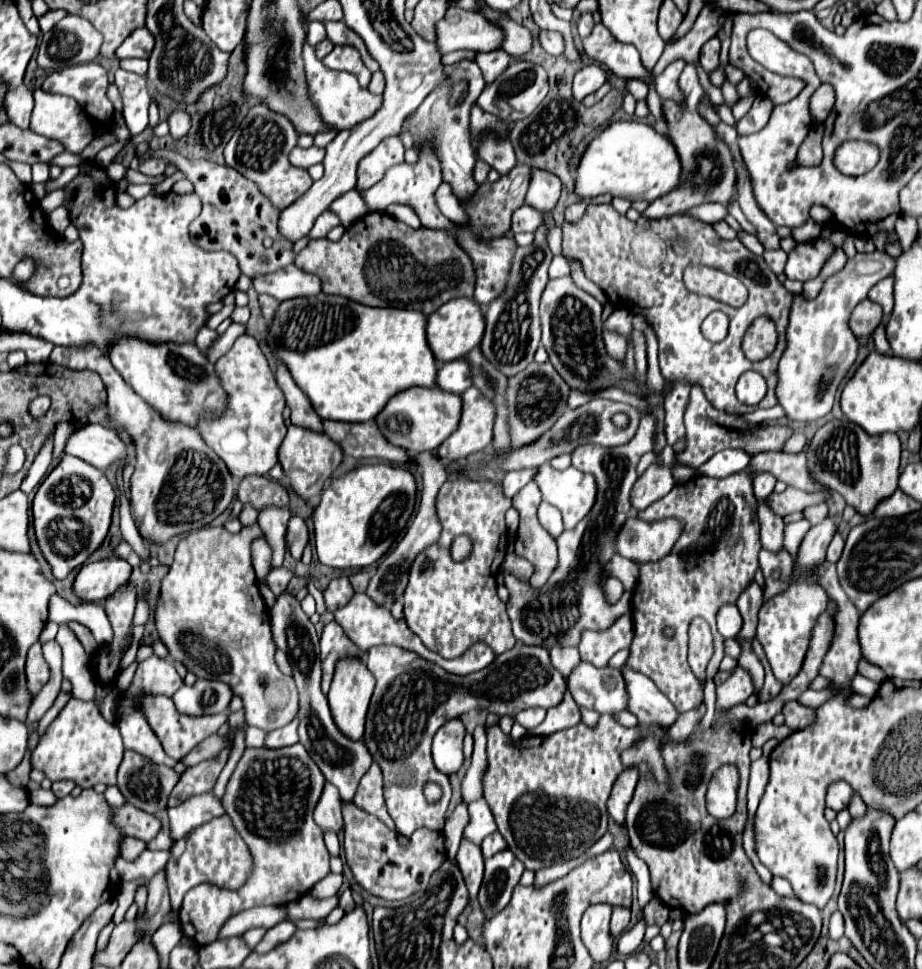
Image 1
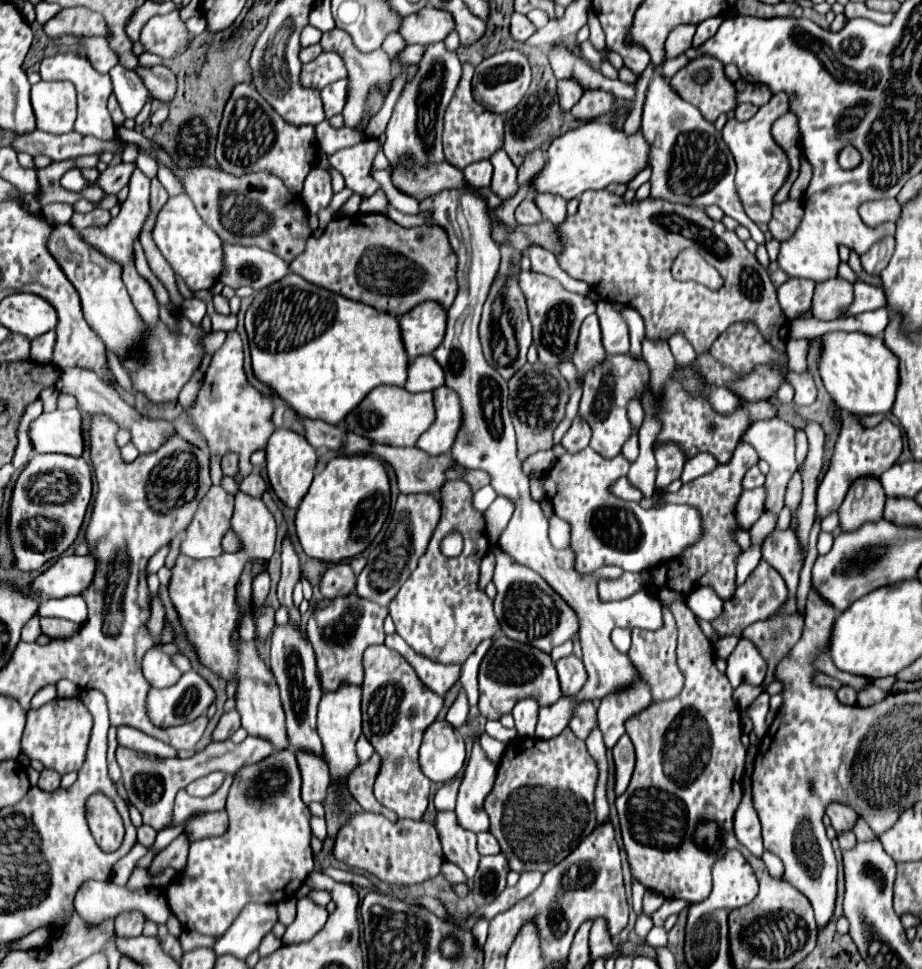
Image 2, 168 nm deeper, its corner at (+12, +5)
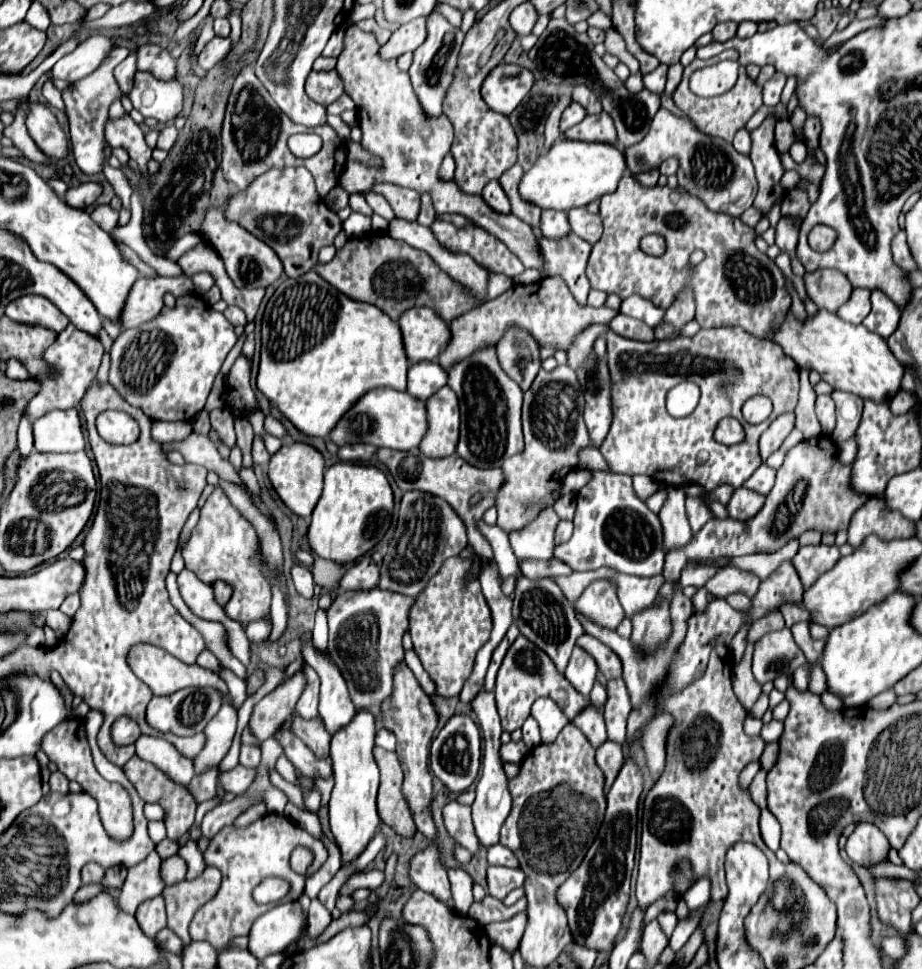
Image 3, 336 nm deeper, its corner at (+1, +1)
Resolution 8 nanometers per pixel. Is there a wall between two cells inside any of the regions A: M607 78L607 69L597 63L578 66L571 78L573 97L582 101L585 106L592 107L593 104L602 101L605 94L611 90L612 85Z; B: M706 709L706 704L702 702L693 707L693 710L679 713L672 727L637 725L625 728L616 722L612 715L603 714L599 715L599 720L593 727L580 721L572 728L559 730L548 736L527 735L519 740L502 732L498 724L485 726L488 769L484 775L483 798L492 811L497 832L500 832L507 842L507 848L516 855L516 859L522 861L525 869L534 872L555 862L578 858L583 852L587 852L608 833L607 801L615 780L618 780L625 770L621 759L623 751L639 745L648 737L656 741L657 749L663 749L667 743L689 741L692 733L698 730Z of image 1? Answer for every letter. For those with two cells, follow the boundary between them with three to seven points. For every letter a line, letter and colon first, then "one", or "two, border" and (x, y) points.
A: two, border (607, 81), (594, 91), (581, 100)
B: one

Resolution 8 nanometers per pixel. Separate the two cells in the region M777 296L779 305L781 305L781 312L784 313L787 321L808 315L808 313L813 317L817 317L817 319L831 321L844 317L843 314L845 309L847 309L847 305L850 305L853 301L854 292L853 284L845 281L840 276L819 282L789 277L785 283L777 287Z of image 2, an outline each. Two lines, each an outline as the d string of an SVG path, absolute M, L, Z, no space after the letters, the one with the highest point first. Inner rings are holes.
M840 276L816 282L809 314L824 321L843 318L853 297L853 284Z
M789 277L785 283L777 287L781 312L787 321L810 313L815 285L816 282L812 280Z

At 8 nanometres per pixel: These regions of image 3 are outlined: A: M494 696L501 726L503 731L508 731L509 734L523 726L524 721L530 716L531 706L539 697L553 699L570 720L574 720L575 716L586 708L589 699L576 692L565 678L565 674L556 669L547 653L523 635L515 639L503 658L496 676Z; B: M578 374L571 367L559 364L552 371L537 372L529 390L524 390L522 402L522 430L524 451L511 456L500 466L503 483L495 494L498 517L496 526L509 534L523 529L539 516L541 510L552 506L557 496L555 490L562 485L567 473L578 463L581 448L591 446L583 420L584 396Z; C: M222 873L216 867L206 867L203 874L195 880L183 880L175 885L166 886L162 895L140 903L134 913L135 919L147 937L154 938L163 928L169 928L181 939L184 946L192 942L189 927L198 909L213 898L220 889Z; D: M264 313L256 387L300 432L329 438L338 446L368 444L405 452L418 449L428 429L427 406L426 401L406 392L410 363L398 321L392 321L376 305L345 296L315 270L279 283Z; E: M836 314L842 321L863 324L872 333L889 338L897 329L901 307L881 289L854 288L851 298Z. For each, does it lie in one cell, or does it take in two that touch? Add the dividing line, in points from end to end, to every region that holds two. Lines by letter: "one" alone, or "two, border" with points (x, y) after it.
A: one
B: one
C: two, border (162, 895), (165, 911), (167, 927)
D: two, border (405, 392), (388, 386), (378, 386), (371, 389), (338, 420), (328, 437)
E: two, border (871, 290), (869, 295), (871, 307), (862, 323)

